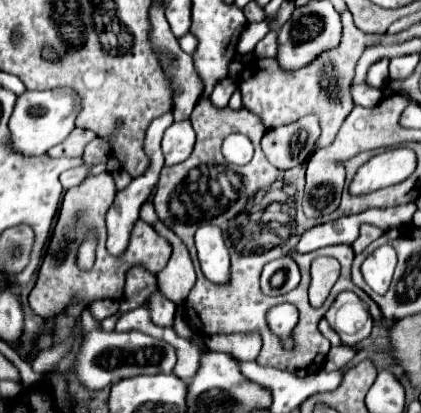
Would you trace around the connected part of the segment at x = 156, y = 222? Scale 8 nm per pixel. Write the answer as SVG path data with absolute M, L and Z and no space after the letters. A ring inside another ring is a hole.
M149 203L149 207L145 207L145 221L149 225L153 225L153 229L161 237L165 237L173 247L173 255L171 255L169 263L165 265L165 269L157 275L157 279L159 279L159 291L167 299L171 299L175 305L179 305L187 299L191 287L195 285L195 269L191 263L189 251L183 245L183 241L177 239L177 235L167 225L161 223L161 219L155 215L151 203Z

